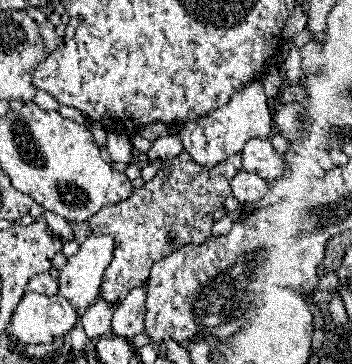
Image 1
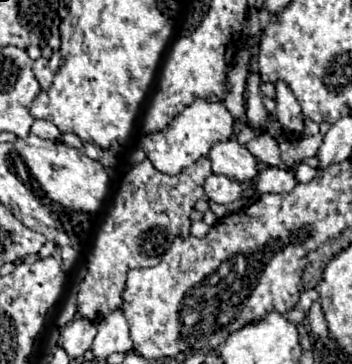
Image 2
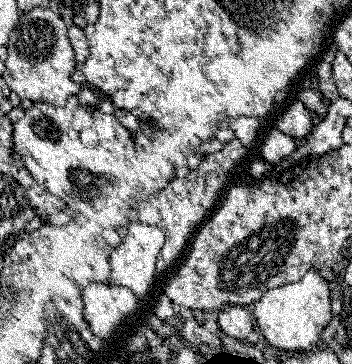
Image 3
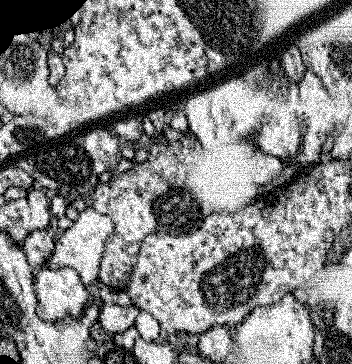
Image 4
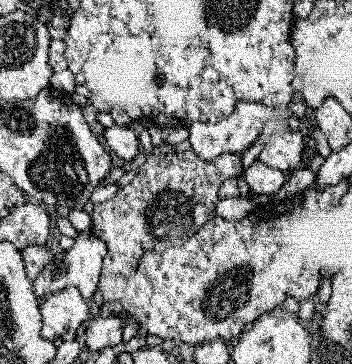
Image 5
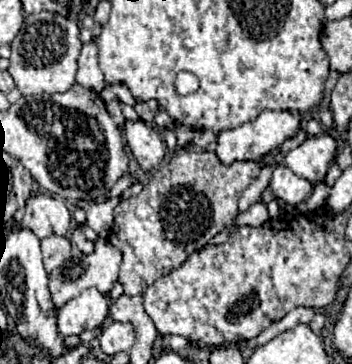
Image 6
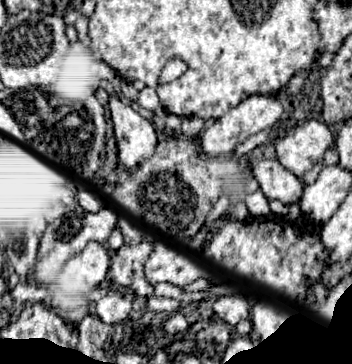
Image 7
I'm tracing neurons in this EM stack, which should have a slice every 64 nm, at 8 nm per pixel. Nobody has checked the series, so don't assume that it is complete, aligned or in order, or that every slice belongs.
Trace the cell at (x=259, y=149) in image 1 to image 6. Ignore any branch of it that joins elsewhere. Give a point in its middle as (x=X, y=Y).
(x=312, y=160)

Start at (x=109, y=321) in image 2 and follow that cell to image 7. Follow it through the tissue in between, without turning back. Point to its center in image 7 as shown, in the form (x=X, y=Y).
(x=112, y=308)

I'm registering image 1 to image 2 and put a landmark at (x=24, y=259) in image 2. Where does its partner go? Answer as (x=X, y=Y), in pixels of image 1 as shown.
(x=9, y=221)

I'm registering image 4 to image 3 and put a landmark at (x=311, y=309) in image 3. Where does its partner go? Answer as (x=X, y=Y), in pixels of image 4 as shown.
(x=295, y=335)

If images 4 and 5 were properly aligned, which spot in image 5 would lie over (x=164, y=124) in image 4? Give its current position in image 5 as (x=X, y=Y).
(x=162, y=140)

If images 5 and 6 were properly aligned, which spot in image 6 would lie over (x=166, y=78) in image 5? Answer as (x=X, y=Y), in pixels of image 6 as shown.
(x=194, y=81)

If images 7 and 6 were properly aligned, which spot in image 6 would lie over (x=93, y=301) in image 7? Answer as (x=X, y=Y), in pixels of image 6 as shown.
(x=95, y=339)

